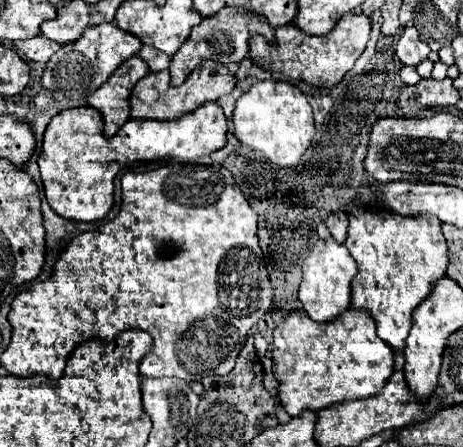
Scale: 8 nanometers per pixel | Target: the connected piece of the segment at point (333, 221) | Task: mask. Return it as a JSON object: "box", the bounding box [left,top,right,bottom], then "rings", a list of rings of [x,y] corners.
{"box":[326,210,348,242],"rings":[[[334,210],[326,216],[326,226],[332,232],[336,242],[344,242],[346,240],[346,230],[348,230],[348,216],[342,210]]]}

